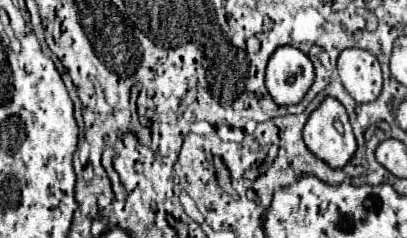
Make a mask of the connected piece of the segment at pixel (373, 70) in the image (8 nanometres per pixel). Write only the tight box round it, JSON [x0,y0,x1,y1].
[337,49,383,103]

